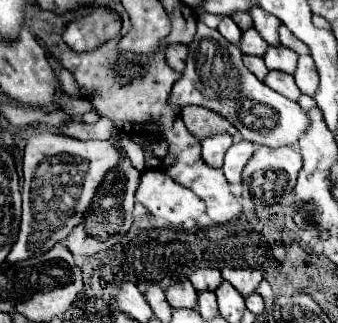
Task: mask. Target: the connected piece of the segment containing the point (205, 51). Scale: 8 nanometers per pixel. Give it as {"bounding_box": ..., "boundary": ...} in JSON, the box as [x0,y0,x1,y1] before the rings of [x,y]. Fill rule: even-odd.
{"bounding_box":[170,22,308,148],"boundary":[[[198,22],[198,32],[188,48],[190,56],[186,62],[186,72],[170,92],[170,106],[184,108],[196,104],[210,108],[220,116],[228,118],[228,122],[238,128],[244,140],[268,148],[294,146],[308,130],[308,114],[296,102],[274,92],[264,82],[256,80],[256,76],[242,64],[240,48],[226,42],[218,30],[212,30],[204,22]]]}

